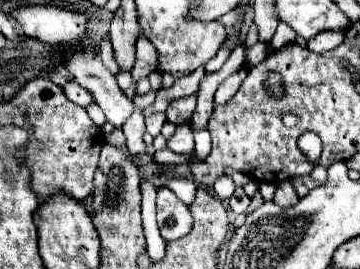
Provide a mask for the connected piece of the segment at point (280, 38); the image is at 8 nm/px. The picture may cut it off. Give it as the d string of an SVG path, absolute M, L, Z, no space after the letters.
M280 23L276 33L274 33L274 37L272 37L272 41L270 41L270 47L276 51L278 47L294 43L294 39L296 39L296 33L292 31L292 27L288 27L286 23Z

